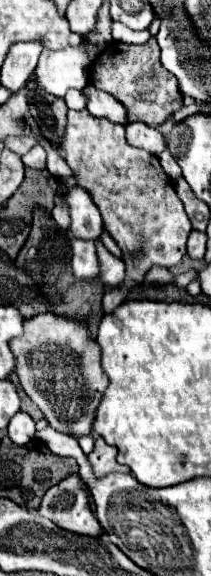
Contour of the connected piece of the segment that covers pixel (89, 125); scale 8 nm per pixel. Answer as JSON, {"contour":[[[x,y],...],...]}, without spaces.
{"contour":[[[68,110],[68,124],[60,144],[76,184],[90,192],[102,214],[104,228],[122,250],[126,280],[120,288],[110,288],[102,298],[104,312],[112,312],[128,296],[130,288],[142,284],[152,266],[170,268],[182,260],[192,222],[182,200],[178,200],[174,182],[162,170],[158,158],[130,146],[122,126],[104,118],[94,118],[88,110]]]}

